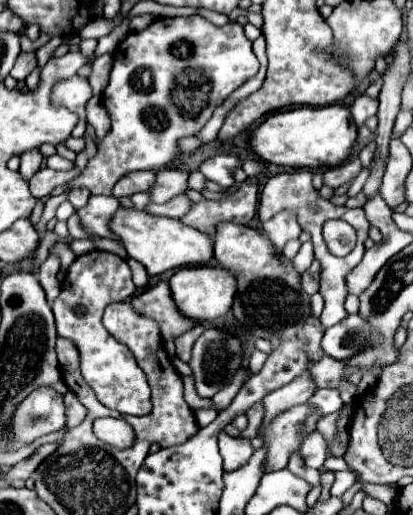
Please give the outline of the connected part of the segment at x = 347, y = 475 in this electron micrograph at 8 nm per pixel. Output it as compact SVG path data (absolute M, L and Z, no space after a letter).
M335 472L335 482L331 486L331 496L341 496L355 484L353 472Z

